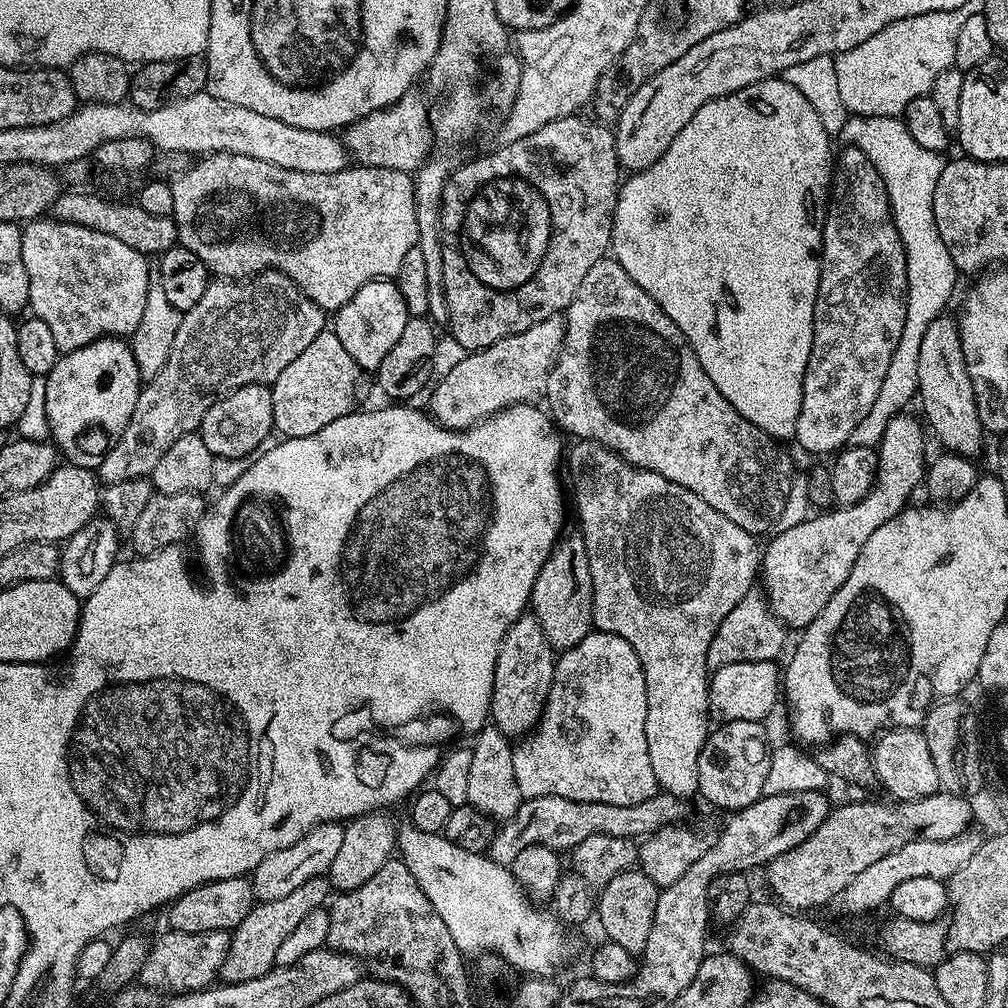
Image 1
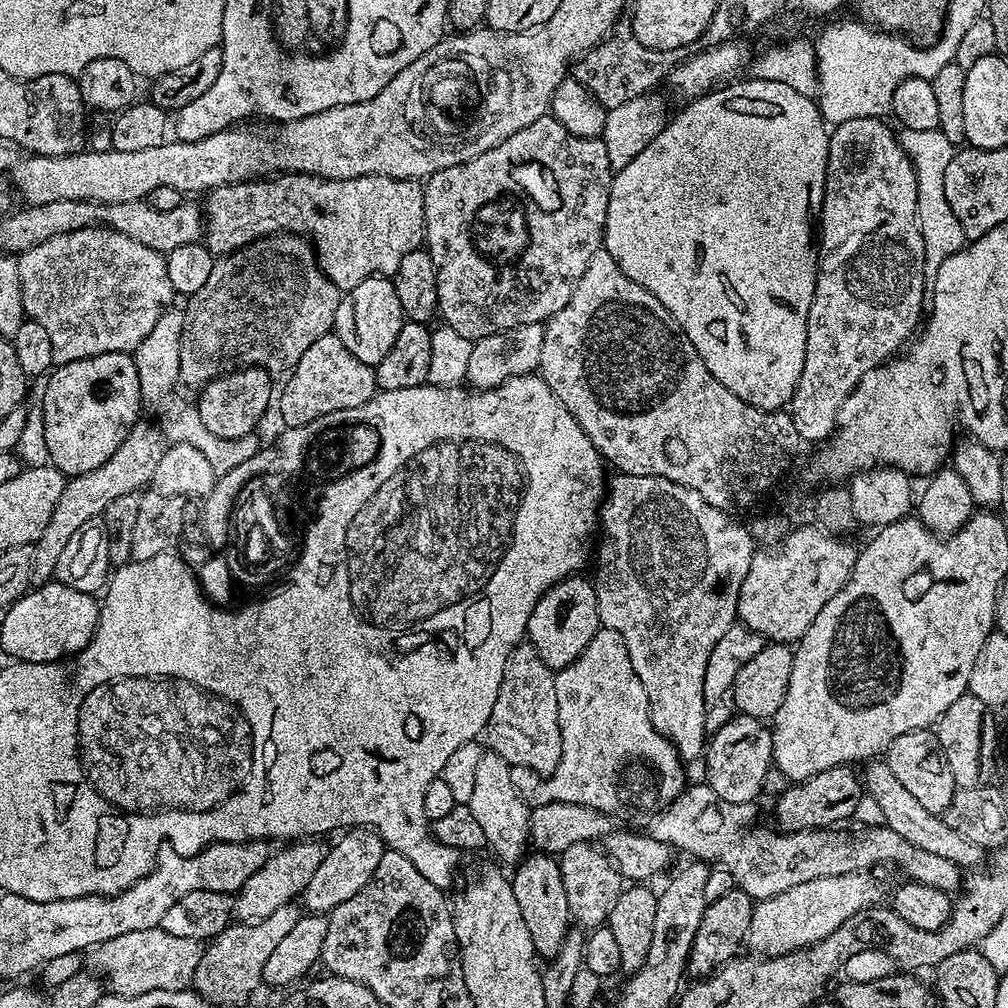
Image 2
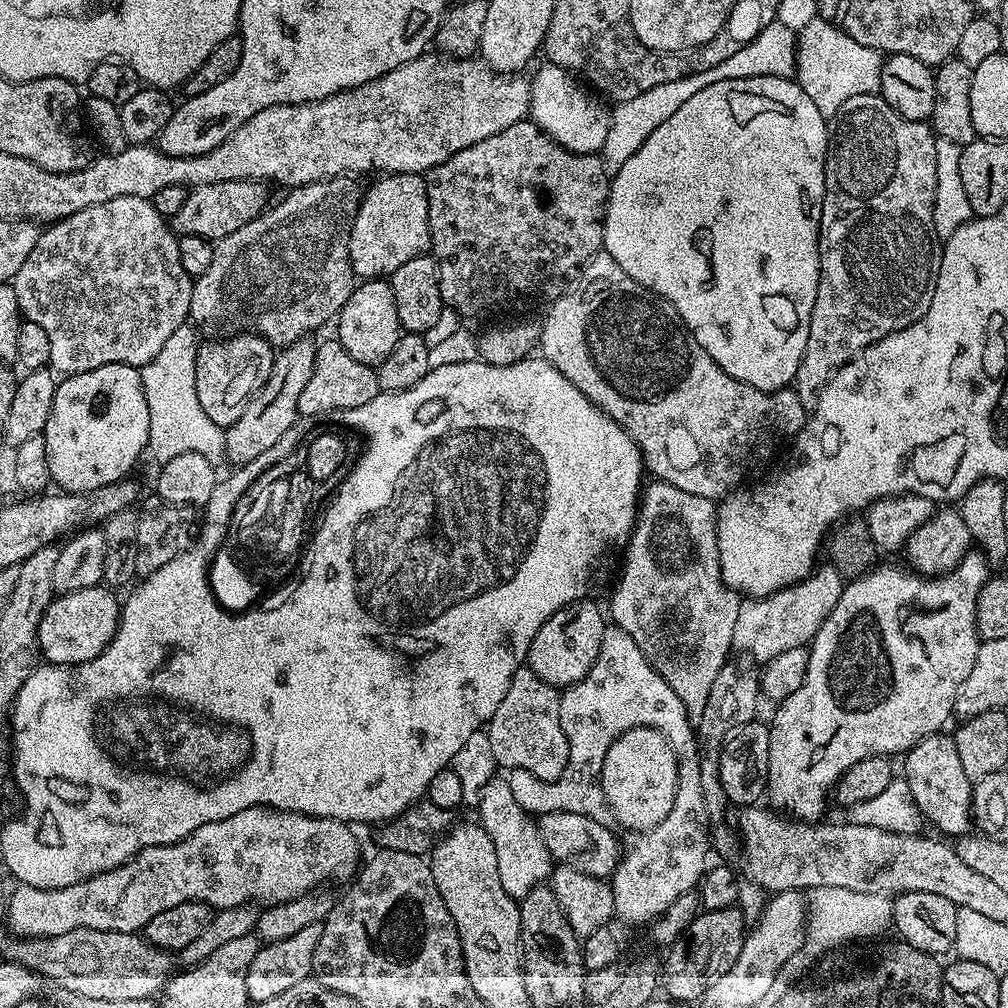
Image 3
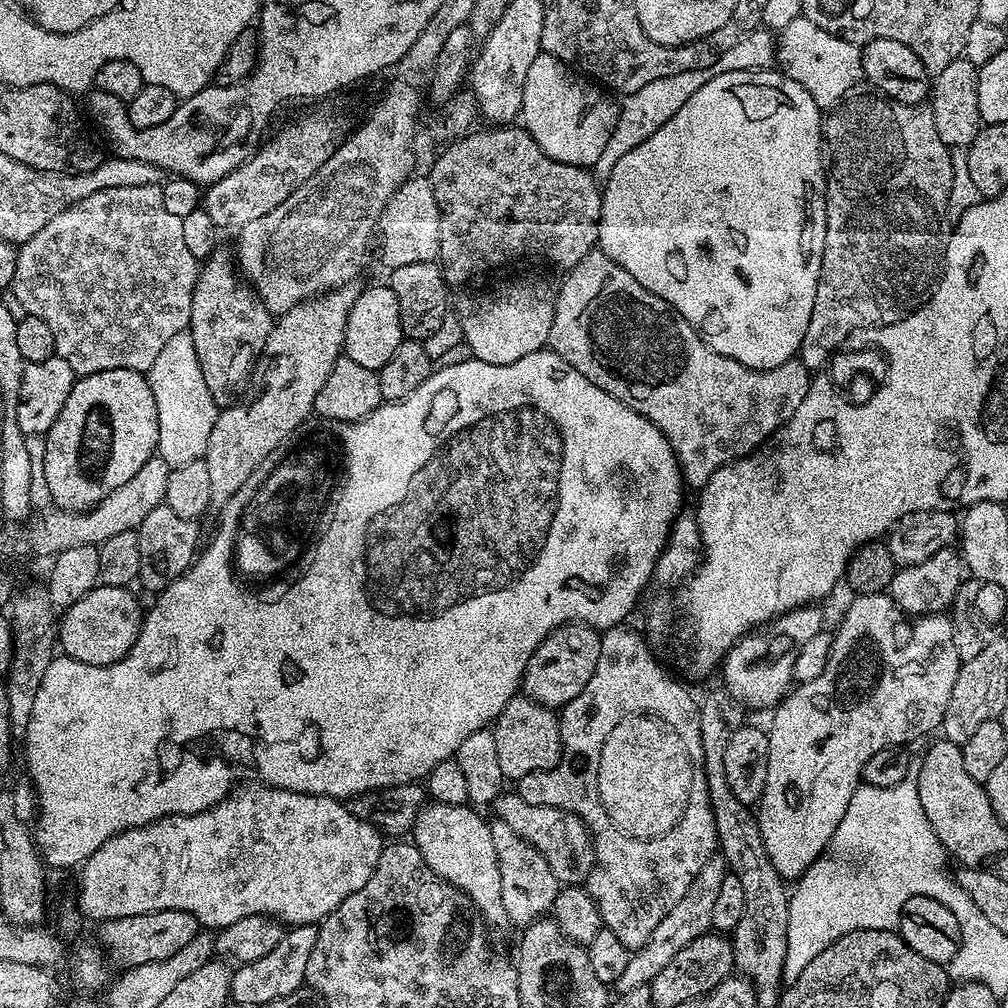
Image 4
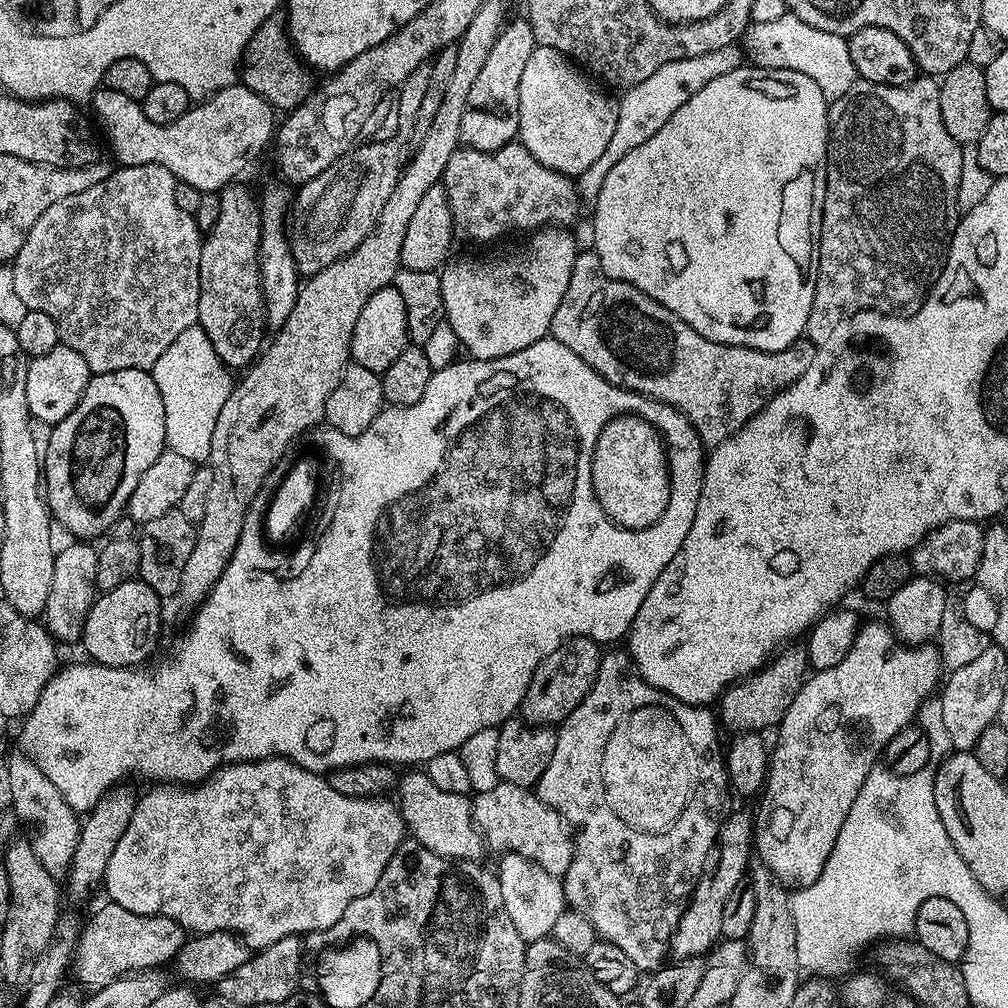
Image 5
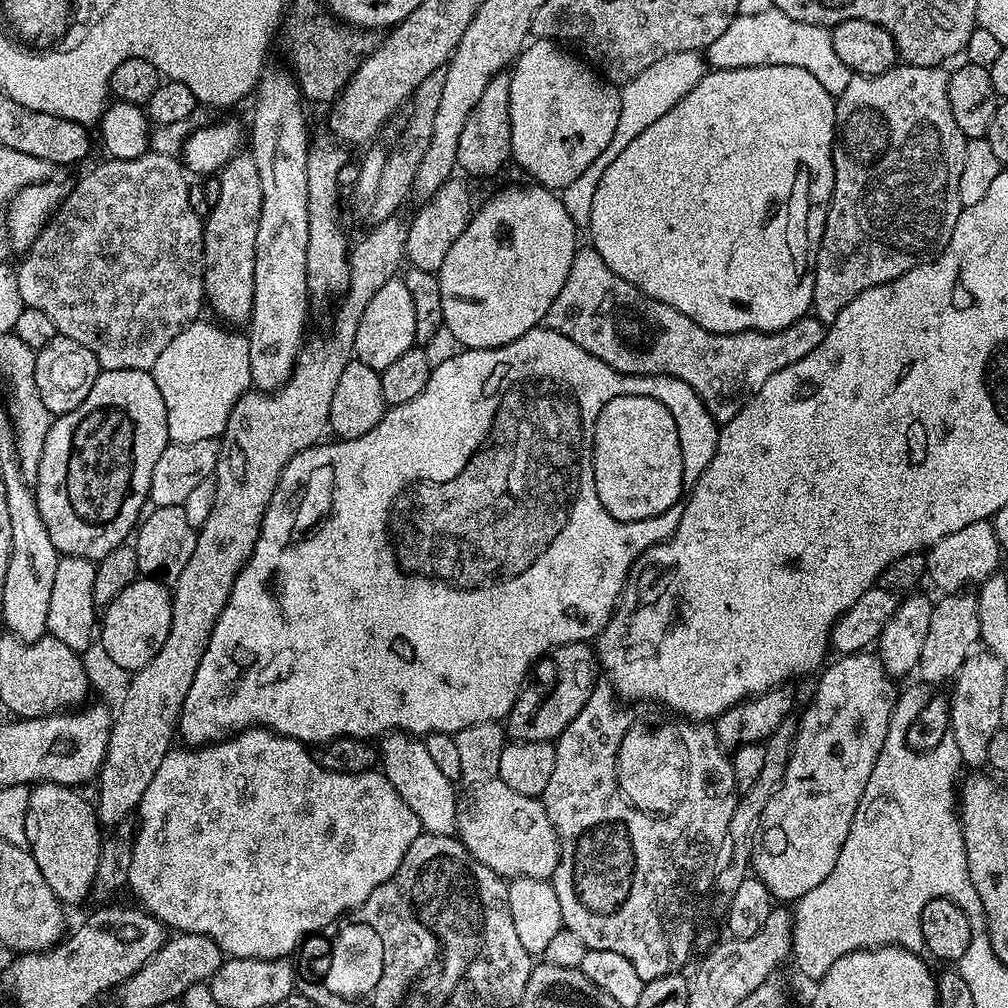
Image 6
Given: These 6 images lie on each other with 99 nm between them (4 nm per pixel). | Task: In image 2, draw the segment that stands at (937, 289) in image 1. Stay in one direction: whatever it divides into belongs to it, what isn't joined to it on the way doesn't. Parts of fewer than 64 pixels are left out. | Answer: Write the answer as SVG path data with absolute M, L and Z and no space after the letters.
M904 128L899 133L900 144L904 152L912 160L918 182L918 215L920 216L920 229L924 239L926 258L925 269L935 270L950 258L960 248L964 247L966 237L962 230L962 222L954 216L954 210L950 210L950 202L946 200L946 166L950 166L950 158L958 151L957 145L946 138L939 128L934 130L910 130Z

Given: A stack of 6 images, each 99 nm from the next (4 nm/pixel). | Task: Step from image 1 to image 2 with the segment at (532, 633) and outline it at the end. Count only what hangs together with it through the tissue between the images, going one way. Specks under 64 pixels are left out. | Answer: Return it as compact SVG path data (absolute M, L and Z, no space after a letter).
M527 642L516 645L498 690L498 702L488 719L487 747L513 768L550 774L562 758L562 730L558 726L558 690L556 672L542 662L538 650Z

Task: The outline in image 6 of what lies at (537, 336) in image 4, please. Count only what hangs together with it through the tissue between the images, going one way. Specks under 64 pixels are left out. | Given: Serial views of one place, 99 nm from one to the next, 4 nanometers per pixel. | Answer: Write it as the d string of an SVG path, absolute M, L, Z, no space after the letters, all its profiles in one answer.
M540 186L508 188L496 193L473 213L467 228L450 246L438 273L442 286L444 326L458 338L463 349L497 348L522 338L547 317L578 247L578 226L570 218L559 195Z

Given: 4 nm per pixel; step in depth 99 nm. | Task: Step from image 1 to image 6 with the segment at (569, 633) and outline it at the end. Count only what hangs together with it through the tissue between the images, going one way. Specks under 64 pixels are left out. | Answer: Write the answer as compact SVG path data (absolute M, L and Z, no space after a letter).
M588 642L563 644L536 661L530 679L506 717L506 732L512 740L522 742L555 742L578 718L578 710L586 706L586 698L598 683L598 661L593 645Z

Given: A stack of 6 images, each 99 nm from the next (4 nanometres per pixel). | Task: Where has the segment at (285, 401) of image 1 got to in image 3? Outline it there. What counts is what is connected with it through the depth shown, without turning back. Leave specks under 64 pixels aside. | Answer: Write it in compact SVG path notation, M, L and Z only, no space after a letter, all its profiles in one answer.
M331 339L317 347L314 374L310 374L310 382L306 382L306 387L303 388L302 395L298 397L296 403L297 413L301 417L317 416L334 410L350 410L354 406L366 406L370 398L381 393L376 368L371 364L358 362L358 358L351 356L350 350L340 345L339 339Z

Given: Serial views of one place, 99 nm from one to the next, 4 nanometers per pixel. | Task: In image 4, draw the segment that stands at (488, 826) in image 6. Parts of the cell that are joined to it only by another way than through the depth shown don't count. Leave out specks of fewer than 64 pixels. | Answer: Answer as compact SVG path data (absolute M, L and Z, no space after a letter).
M512 790L505 791L496 799L494 811L495 819L506 822L510 830L526 838L526 842L530 842L530 846L534 846L534 850L546 858L550 870L554 870L554 878L561 885L580 886L587 881L596 861L596 848L592 845L592 834L588 827L572 812L523 800Z

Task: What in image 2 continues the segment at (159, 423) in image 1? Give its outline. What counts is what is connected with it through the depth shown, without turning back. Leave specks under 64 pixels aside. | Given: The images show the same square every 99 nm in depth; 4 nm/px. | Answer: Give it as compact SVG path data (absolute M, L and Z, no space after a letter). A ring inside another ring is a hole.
M277 232L261 236L236 252L221 255L202 290L187 297L188 308L183 309L179 383L199 390L241 366L265 368L270 374L287 373L313 342L333 331L341 295L340 289L320 269L315 251L303 235ZM137 419L132 429L126 434L126 438L118 446L118 450L114 450L114 454L102 466L98 466L98 470L90 470L81 476L73 476L65 483L62 498L58 500L58 506L54 508L54 514L50 516L46 530L42 530L42 534L32 545L34 550L33 585L47 584L55 577L58 558L66 542L70 542L70 534L74 534L74 530L78 530L82 522L90 522L103 517L106 506L122 498L122 494L137 494L151 485L154 478L154 466L158 466L166 444L157 426L155 428L150 421L144 419Z

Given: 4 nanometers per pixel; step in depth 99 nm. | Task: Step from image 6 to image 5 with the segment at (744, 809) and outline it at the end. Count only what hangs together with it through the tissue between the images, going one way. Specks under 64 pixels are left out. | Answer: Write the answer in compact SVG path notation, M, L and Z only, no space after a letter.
M732 811L721 821L719 838L717 840L716 859L718 862L711 869L712 876L702 878L696 884L692 896L684 909L682 918L676 927L675 934L669 944L669 953L673 959L707 955L713 946L721 939L722 913L730 894L735 886L745 881L750 868L754 844L754 818L750 812Z

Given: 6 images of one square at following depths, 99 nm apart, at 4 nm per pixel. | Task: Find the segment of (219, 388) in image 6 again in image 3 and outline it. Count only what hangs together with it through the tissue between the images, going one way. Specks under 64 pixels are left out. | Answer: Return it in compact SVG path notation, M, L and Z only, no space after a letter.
M185 322L170 334L162 345L162 350L154 354L149 364L145 364L140 377L144 383L146 406L150 406L150 434L147 451L152 452L156 462L165 464L170 458L178 458L178 454L202 454L214 462L224 456L225 429L218 427L210 418L206 418L206 410L198 402L198 390L194 386L194 370L196 369L197 329Z

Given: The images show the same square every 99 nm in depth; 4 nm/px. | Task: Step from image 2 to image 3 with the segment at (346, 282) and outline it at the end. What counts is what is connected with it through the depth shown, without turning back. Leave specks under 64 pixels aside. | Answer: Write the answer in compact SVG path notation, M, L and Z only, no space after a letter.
M393 172L376 179L380 180L369 186L350 221L350 262L360 278L391 277L398 266L425 255L432 247L425 177L414 172Z

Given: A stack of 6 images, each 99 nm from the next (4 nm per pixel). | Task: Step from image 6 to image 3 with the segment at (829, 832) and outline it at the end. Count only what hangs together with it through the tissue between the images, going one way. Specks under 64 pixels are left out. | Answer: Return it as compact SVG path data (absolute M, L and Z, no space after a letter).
M976 550L969 551L953 572L931 578L925 578L907 567L904 569L896 564L882 564L873 567L863 576L845 583L842 598L838 598L838 606L830 610L826 622L822 622L818 634L812 639L808 648L808 666L802 686L798 686L798 690L794 690L790 698L779 701L777 708L780 709L773 714L772 720L770 719L770 762L768 763L766 800L777 813L787 814L797 822L816 822L823 817L820 815L823 814L828 800L830 804L830 793L842 778L842 774L850 770L850 766L854 766L854 762L862 762L862 758L875 756L892 758L895 757L895 752L907 753L909 748L922 742L922 738L937 735L943 729L940 727L948 719L953 719L954 698L958 698L958 690L962 682L966 682L966 677L974 666L974 658L978 658L982 641L976 632L976 603L984 583L990 578L990 571L988 572L990 561L987 556Z

